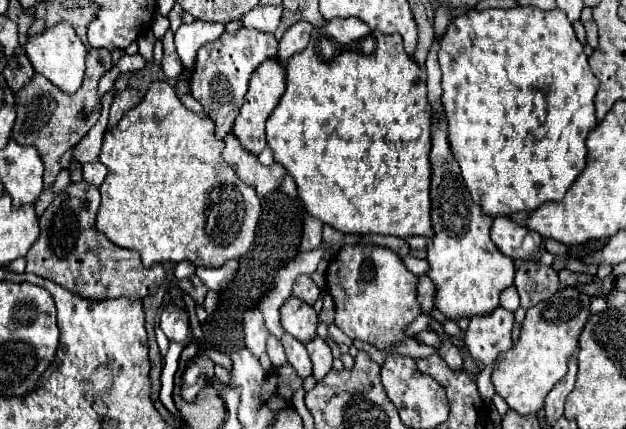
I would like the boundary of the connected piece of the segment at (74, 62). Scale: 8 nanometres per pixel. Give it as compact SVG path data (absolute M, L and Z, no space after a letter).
M63 21L63 23L57 23L53 27L47 27L39 35L31 35L27 39L27 43L25 43L25 51L27 51L27 57L29 57L31 65L33 65L33 69L37 73L45 75L47 79L51 79L51 83L57 85L59 89L63 89L67 93L75 93L81 87L83 75L85 75L87 49L81 43L81 39L77 37L71 23Z

